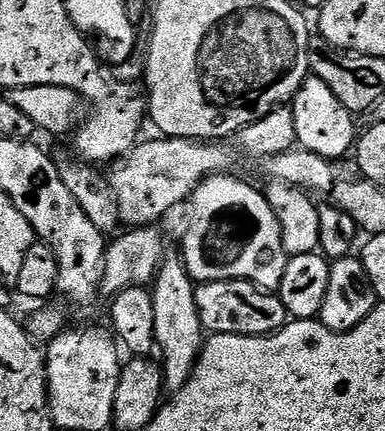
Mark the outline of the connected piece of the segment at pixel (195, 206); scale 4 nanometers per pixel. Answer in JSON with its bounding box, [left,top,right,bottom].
[179,175,289,289]

